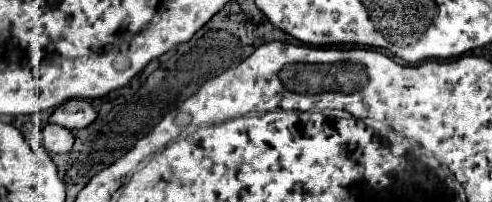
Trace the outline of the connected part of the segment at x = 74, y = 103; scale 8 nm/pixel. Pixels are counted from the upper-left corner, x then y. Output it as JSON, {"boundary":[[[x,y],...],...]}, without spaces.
{"boundary":[[[70,99],[54,109],[48,123],[74,129],[74,127],[88,127],[96,119],[96,111],[84,99]]]}

